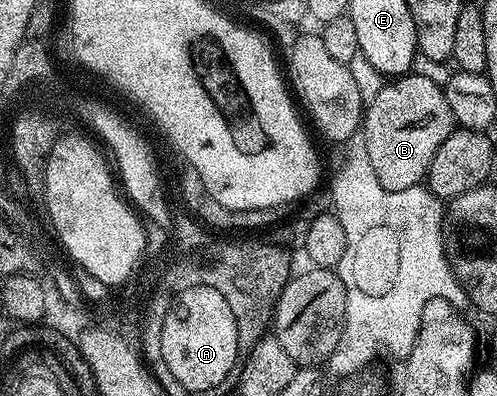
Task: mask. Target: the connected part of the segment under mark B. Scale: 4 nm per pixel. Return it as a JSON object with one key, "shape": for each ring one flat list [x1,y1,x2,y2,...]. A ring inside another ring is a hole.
{"shape":[[411,72,381,85,376,98,365,107,362,146,382,188,397,193,417,187,427,177,438,146,449,137,455,124,444,89,437,81]]}

